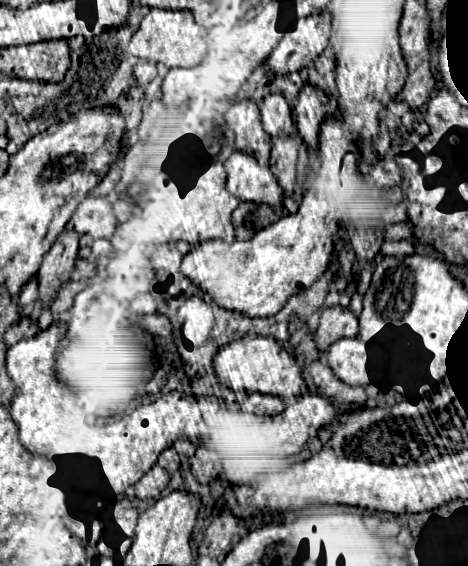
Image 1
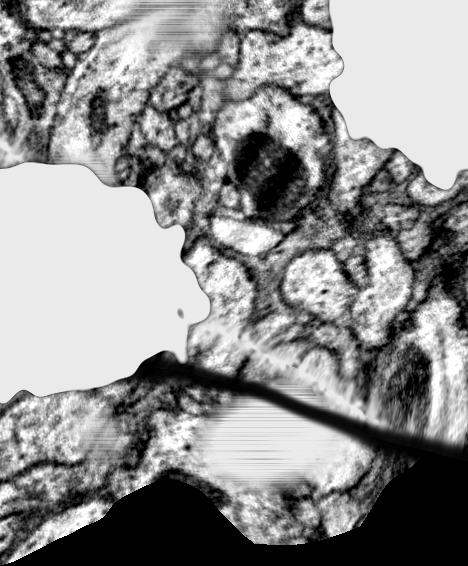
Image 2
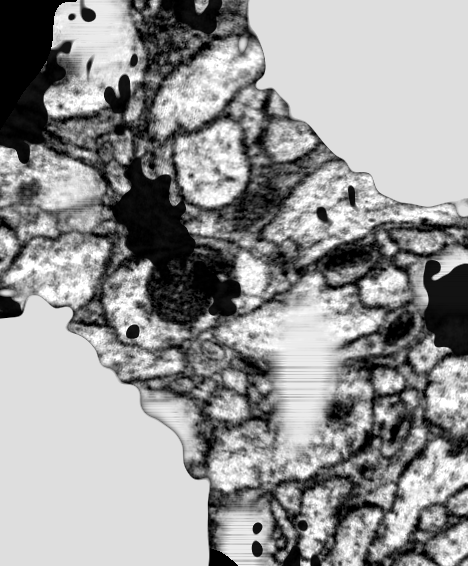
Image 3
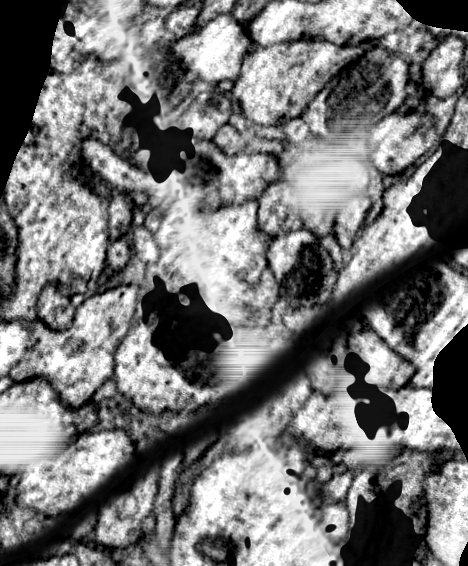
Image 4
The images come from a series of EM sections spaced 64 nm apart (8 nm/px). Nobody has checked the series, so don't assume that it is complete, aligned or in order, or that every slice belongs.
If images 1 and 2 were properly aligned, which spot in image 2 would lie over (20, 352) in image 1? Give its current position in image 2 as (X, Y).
(254, 44)

